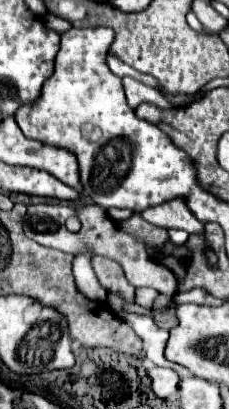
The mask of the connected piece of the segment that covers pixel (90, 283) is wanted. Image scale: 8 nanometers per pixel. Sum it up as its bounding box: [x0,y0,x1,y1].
[73,255,107,303]

